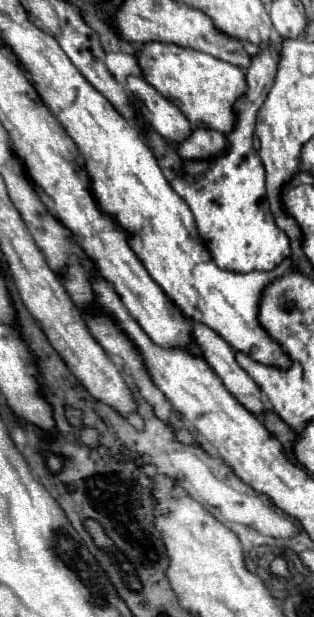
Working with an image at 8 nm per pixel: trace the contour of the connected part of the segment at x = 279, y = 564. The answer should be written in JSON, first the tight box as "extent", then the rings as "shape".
{"extent":[270,557,290,579],"shape":[[[276,557],[276,559],[272,561],[272,565],[270,565],[270,571],[272,571],[272,575],[276,575],[276,577],[290,579],[290,569],[288,569],[288,563],[286,563],[284,557]]]}

